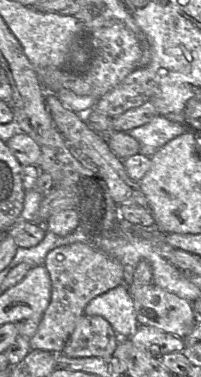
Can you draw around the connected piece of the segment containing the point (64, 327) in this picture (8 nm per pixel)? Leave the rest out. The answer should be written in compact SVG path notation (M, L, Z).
M75 242L51 250L43 265L51 280L51 299L36 333L29 339L31 350L62 353L87 304L95 297L125 284L125 271L115 258L95 246Z

